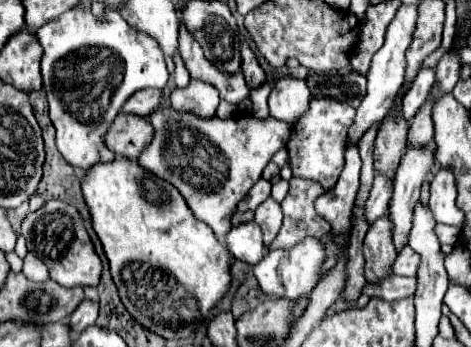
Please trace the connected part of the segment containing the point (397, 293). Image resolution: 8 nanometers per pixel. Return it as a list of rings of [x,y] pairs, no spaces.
[[[392,275],[382,283],[374,283],[374,285],[366,285],[364,293],[368,297],[380,297],[384,301],[392,301],[392,299],[404,299],[406,295],[414,295],[416,291],[416,277],[398,277]]]

